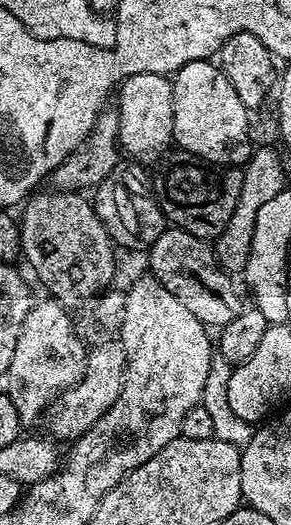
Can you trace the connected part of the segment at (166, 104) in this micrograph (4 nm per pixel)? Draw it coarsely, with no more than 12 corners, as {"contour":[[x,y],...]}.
{"contour":[[136,73],[116,91],[118,141],[147,165],[174,143],[174,84]]}

